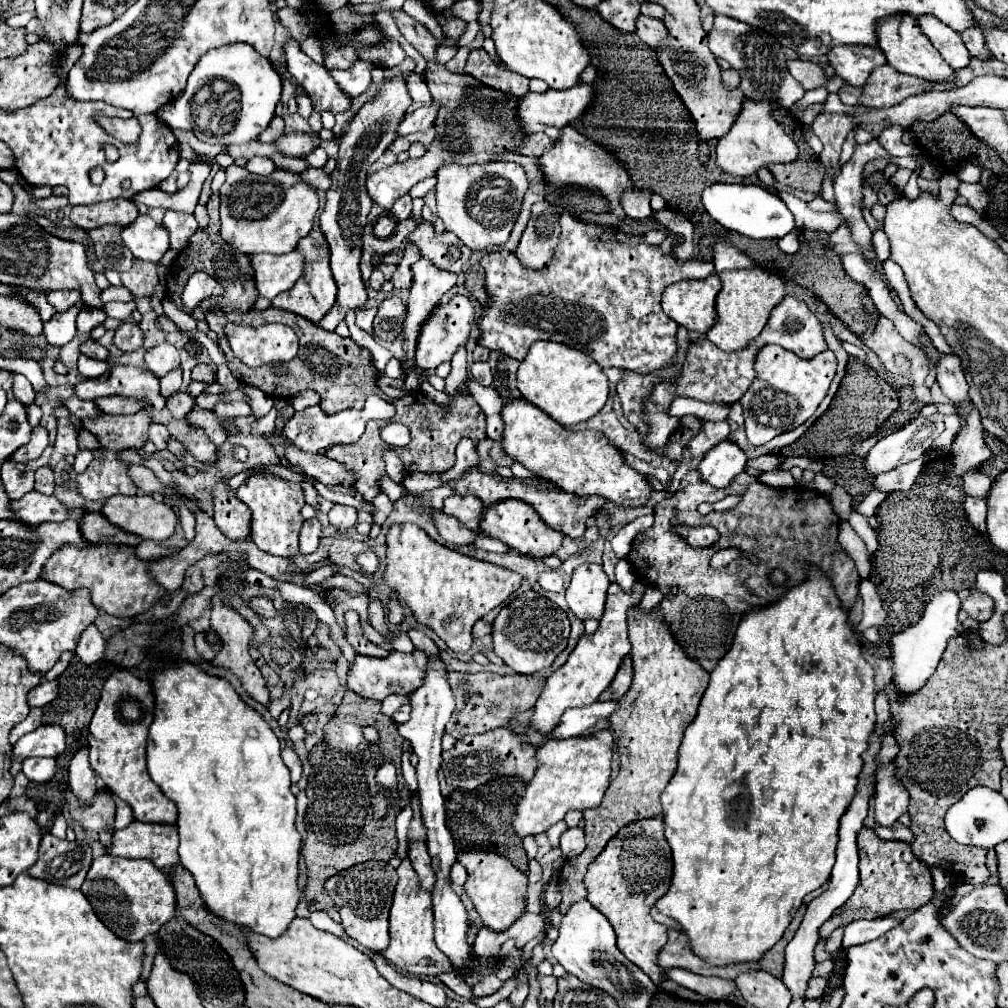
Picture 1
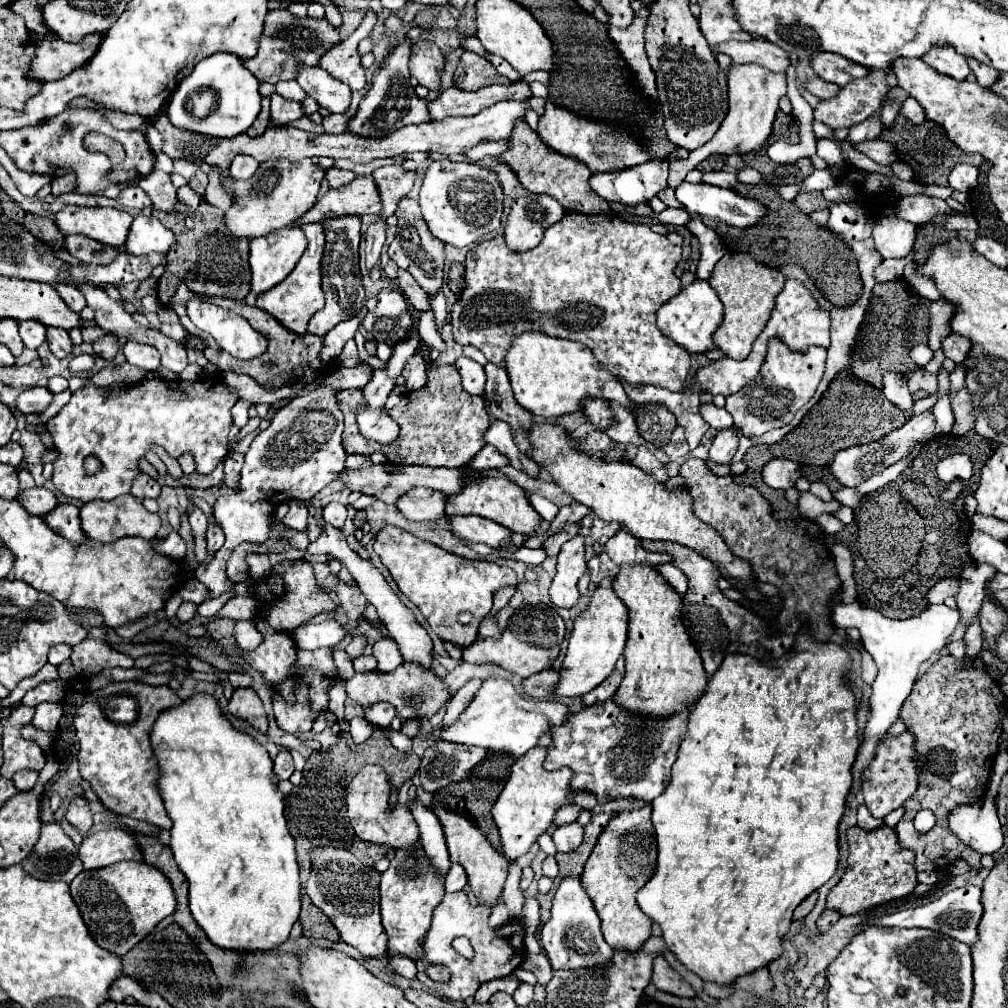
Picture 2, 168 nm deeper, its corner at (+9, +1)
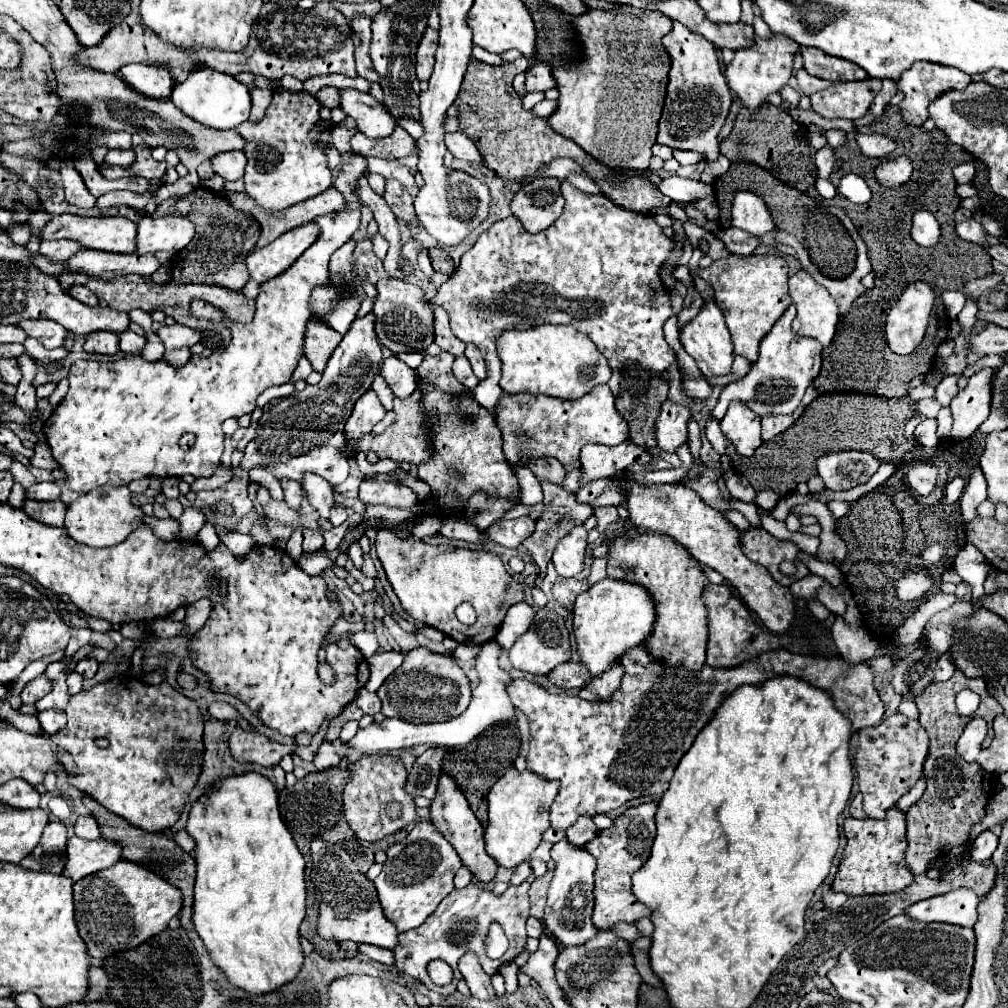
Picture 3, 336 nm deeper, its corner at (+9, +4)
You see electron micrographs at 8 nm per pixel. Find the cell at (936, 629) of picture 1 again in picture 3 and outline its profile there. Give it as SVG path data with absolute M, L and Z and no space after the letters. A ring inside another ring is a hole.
M966 544L957 552L957 558L953 563L953 569L961 576L962 580L972 586L972 602L976 602L979 596L985 592L983 582L991 570L991 564L987 558L971 544Z

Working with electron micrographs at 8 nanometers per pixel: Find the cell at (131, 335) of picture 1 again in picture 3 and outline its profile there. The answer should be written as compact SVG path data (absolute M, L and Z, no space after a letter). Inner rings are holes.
M93 332L91 336L85 338L83 350L113 356L119 350L117 348L117 334L113 334L113 332Z

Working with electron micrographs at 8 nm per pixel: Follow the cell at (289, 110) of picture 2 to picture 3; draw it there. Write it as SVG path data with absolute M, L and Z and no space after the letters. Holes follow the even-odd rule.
M275 90L273 102L269 104L265 116L253 124L253 122L243 122L235 132L247 140L243 152L247 156L247 168L245 168L245 190L247 194L265 210L285 210L297 202L303 202L311 196L321 194L331 186L331 170L327 166L327 156L325 156L325 146L331 144L331 130L329 126L321 120L319 116L321 104L315 100L315 96L307 92L289 92L289 90ZM313 128L323 128L317 140L311 140L309 132Z

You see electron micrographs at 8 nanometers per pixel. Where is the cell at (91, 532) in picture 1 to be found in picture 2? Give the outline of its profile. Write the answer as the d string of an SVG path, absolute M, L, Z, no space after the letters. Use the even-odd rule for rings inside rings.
M61 503L59 507L55 507L55 511L45 515L45 521L51 529L55 529L55 533L63 535L65 539L69 539L73 543L87 543L87 537L83 535L83 527L79 523L77 505Z

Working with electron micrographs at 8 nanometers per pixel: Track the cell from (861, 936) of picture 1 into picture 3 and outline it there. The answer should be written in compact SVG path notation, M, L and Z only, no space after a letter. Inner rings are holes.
M959 888L941 896L915 902L907 908L907 914L919 922L947 922L973 928L977 922L979 898L969 888Z

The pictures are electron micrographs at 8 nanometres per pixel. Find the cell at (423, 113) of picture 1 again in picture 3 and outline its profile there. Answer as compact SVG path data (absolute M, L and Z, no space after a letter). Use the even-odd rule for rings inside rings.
M537 62L531 72L527 72L527 92L533 90L549 90L555 88L555 78L551 74L551 66L547 62Z

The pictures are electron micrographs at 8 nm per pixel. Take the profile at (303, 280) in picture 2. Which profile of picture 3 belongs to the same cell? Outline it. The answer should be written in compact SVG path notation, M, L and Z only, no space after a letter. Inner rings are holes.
M351 154L349 162L341 166L339 176L333 186L345 196L347 208L343 212L319 216L315 222L321 228L317 242L303 252L303 256L287 268L275 280L263 282L257 296L255 318L251 324L235 324L231 326L231 342L225 352L215 352L209 358L192 355L185 366L171 366L165 360L147 362L141 356L117 360L117 362L91 362L77 360L69 370L69 392L63 402L53 410L53 414L45 420L43 432L47 436L47 444L53 452L53 458L67 474L67 486L77 492L91 492L97 486L127 486L131 480L155 476L185 476L193 474L195 478L209 478L221 466L223 454L223 434L221 424L227 418L241 418L243 414L251 414L255 408L257 396L269 388L279 386L291 380L293 370L297 368L303 356L303 336L309 314L309 296L311 288L319 286L327 280L327 266L331 254L341 248L347 240L351 240L353 232L359 228L361 220L361 202L357 196L359 178L369 172L367 160L359 154ZM187 432L197 436L195 446L189 452L179 448L179 438Z

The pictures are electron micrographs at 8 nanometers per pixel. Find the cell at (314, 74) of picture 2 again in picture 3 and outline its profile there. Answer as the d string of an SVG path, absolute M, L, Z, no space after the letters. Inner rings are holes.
M341 90L341 108L357 120L359 130L369 138L385 138L397 128L395 118L383 108L383 102L365 92Z

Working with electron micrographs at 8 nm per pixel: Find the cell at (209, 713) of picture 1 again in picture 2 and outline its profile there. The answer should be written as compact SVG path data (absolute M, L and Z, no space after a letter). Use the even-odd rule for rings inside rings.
M195 693L189 699L185 699L181 705L169 707L165 711L161 711L161 715L157 717L153 731L151 731L151 749L157 757L157 765L159 765L159 779L157 779L157 789L161 793L161 799L165 803L165 809L173 821L171 827L171 851L175 857L175 863L179 867L179 871L187 877L189 881L189 907L191 913L195 917L195 921L199 923L199 927L207 933L209 941L223 947L223 949L239 949L239 951L271 951L277 945L281 945L283 941L287 941L289 931L293 927L293 923L299 917L299 909L301 909L301 883L299 883L299 865L297 865L297 855L295 855L295 839L287 829L287 821L285 821L285 797L279 791L277 783L279 779L275 779L275 771L273 771L273 761L267 753L267 749L249 733L239 731L231 725L231 721L225 717L225 713L219 707L219 701L209 695L209 693Z

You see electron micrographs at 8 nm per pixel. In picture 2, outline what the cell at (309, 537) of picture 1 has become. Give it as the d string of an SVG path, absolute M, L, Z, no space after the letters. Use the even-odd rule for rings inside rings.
M289 501L291 509L289 513L285 515L283 523L289 527L289 529L295 529L295 531L305 531L307 529L307 509L305 509L305 503L303 501Z

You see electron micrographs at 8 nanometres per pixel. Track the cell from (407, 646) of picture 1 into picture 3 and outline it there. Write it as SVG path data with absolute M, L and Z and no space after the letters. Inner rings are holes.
M377 652L375 656L369 658L369 668L371 668L371 678L365 684L365 688L369 692L377 692L379 686L385 682L385 678L389 674L393 674L403 662L403 654L401 652Z

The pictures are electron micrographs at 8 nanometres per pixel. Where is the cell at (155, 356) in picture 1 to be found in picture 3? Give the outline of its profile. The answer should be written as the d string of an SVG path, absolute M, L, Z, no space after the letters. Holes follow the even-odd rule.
M127 330L119 334L119 350L127 354L139 354L145 348L145 338Z

